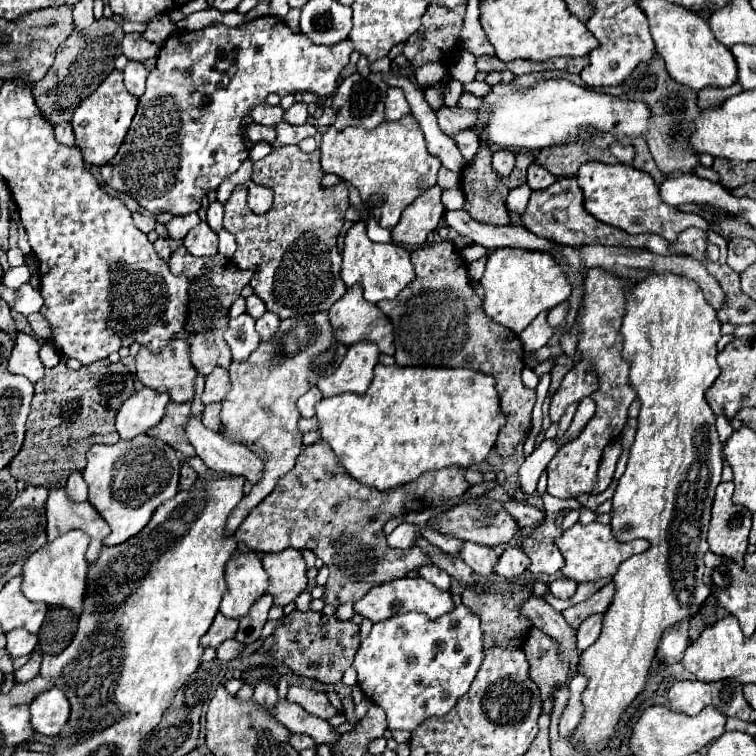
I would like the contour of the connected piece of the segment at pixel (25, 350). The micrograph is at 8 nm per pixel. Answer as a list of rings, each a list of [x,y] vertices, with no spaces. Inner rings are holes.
[[[18,334],[16,336],[16,344],[8,362],[8,368],[12,374],[20,374],[26,376],[30,382],[38,382],[44,378],[44,364],[38,358],[38,350],[40,350],[40,342],[30,336],[30,334]]]

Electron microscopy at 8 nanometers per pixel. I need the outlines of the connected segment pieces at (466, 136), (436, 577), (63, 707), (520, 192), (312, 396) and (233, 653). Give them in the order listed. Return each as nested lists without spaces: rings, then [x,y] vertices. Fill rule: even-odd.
[[[469,128],[461,130],[453,137],[461,154],[467,162],[474,158],[477,148],[479,147],[479,138]],[[468,156],[468,158],[466,158]]]
[[[426,564],[426,566],[418,568],[418,574],[420,574],[424,580],[432,582],[432,584],[434,584],[436,588],[440,588],[440,590],[448,590],[448,588],[450,588],[450,576],[444,574],[440,568],[436,568],[434,564]]]
[[[52,688],[40,694],[30,704],[30,714],[32,714],[32,726],[36,728],[36,732],[54,736],[68,722],[70,704],[64,692],[60,692],[60,688]]]
[[[526,184],[514,188],[514,190],[508,194],[508,208],[510,208],[512,212],[516,212],[518,216],[522,216],[524,210],[526,210],[526,204],[528,204],[528,200],[530,200],[530,194],[532,194],[532,190],[530,190]]]
[[[314,386],[314,388],[310,388],[304,396],[300,396],[300,400],[298,400],[298,410],[300,410],[300,414],[302,414],[304,418],[312,418],[312,416],[316,414],[314,404],[316,404],[318,400],[322,400],[322,392]]]
[[[235,639],[227,640],[216,649],[216,659],[228,661],[237,658],[243,651],[244,647],[244,644],[240,644],[240,642]]]

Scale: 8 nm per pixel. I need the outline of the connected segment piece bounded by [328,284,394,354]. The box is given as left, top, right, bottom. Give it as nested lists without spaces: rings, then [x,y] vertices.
[[[354,284],[352,288],[348,288],[348,292],[330,308],[330,320],[334,326],[334,336],[336,340],[340,340],[342,344],[350,346],[362,340],[370,340],[376,342],[380,352],[384,354],[394,354],[394,332],[392,332],[392,322],[388,320],[388,316],[384,316],[384,312],[380,312],[380,308],[368,300],[364,300],[362,296],[362,288],[360,284]]]

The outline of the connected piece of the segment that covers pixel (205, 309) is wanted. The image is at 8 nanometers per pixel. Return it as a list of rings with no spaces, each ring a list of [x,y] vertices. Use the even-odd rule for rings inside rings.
[[[180,246],[170,256],[168,266],[174,274],[184,274],[190,282],[188,284],[188,328],[184,328],[184,330],[192,334],[192,338],[188,340],[192,366],[202,376],[208,376],[212,372],[212,368],[216,368],[216,366],[222,366],[228,370],[228,366],[232,362],[228,344],[224,344],[224,328],[228,328],[228,310],[240,298],[242,288],[248,286],[252,272],[246,270],[242,274],[230,258],[220,256],[220,254],[196,258],[184,246]]]

